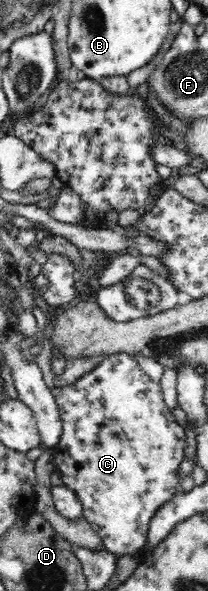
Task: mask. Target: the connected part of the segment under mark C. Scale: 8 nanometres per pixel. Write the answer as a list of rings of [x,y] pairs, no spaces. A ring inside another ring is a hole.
[[[128,353],[110,355],[91,372],[51,391],[63,429],[59,442],[51,449],[64,485],[75,491],[84,517],[102,538],[104,548],[116,556],[137,555],[146,545],[153,515],[182,490],[179,464],[186,458],[184,427],[176,422],[176,413],[167,409],[161,385],[140,370]]]

